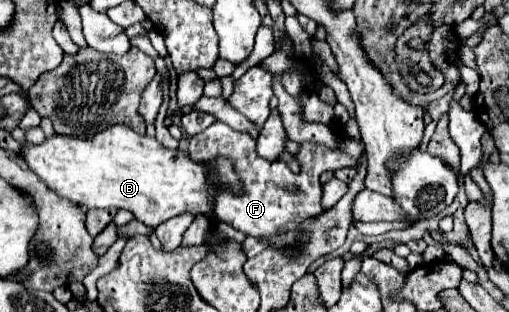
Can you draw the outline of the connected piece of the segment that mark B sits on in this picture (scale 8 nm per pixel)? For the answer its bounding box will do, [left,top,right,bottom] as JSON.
[19,125,239,227]

